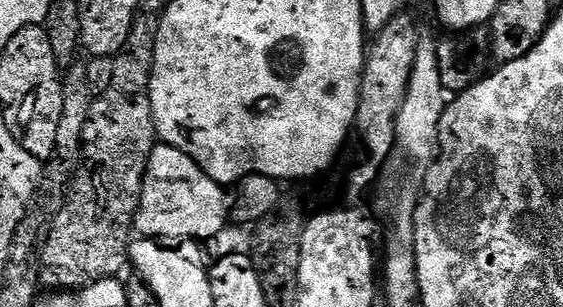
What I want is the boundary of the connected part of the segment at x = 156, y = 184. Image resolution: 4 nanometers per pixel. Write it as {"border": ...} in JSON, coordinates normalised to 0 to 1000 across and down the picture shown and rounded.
{"border":[[[293,463],[275,469],[252,577],[250,642],[238,694],[236,749],[254,775],[300,785],[298,779],[373,779],[391,762],[405,733],[407,671],[401,668],[400,612],[361,557],[334,505]]]}

